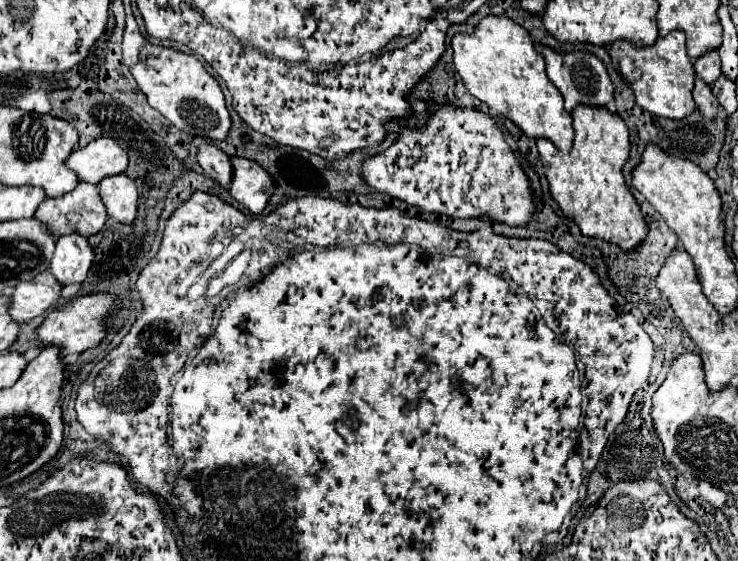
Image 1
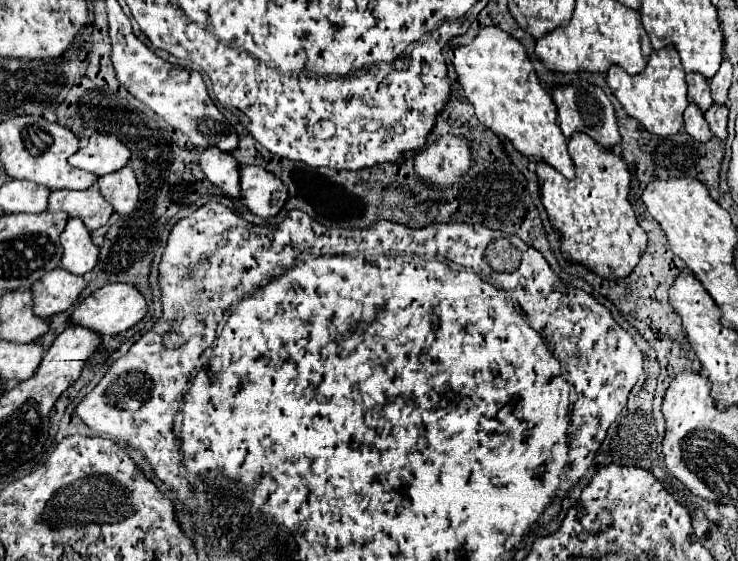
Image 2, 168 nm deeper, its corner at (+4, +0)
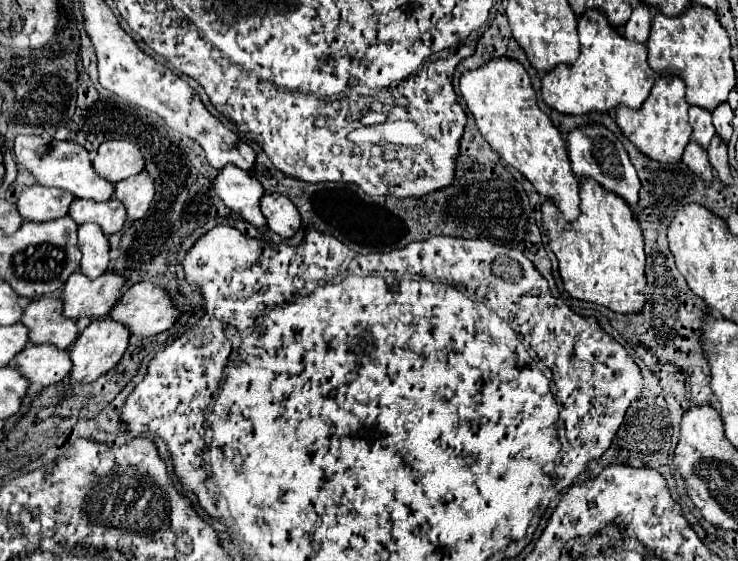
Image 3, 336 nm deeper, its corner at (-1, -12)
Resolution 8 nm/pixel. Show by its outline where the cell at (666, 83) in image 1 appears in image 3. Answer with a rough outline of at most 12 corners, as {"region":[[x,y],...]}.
{"region":[[658,76],[616,122],[642,154],[678,162],[692,134],[680,76]]}

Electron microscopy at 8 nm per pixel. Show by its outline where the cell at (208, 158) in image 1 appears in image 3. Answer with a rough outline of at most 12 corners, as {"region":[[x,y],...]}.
{"region":[[226,164],[214,190],[250,224],[260,212],[264,188],[250,172]]}

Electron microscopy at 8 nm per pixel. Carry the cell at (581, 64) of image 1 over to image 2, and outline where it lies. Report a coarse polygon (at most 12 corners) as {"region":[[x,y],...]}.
{"region":[[575,78],[553,90],[567,138],[591,136],[601,148],[621,142],[613,104]]}

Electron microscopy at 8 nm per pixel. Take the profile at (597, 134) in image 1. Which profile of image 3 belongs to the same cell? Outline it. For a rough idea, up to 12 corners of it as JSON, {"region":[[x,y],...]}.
{"region":[[580,180],[580,216],[542,204],[572,298],[640,312],[642,228],[626,200]]}

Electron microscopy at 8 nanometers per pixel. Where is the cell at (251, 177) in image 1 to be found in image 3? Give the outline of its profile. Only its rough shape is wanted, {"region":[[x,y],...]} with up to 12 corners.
{"region":[[278,192],[260,198],[272,232],[290,238],[300,228],[298,210]]}

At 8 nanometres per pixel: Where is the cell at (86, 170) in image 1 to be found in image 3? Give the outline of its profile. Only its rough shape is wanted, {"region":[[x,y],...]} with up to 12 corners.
{"region":[[108,140],[92,160],[94,172],[116,184],[144,170],[140,150]]}

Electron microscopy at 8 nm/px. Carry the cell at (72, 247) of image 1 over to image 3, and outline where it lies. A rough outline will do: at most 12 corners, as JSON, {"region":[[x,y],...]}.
{"region":[[96,224],[78,228],[80,272],[98,278],[108,268],[108,238]]}

